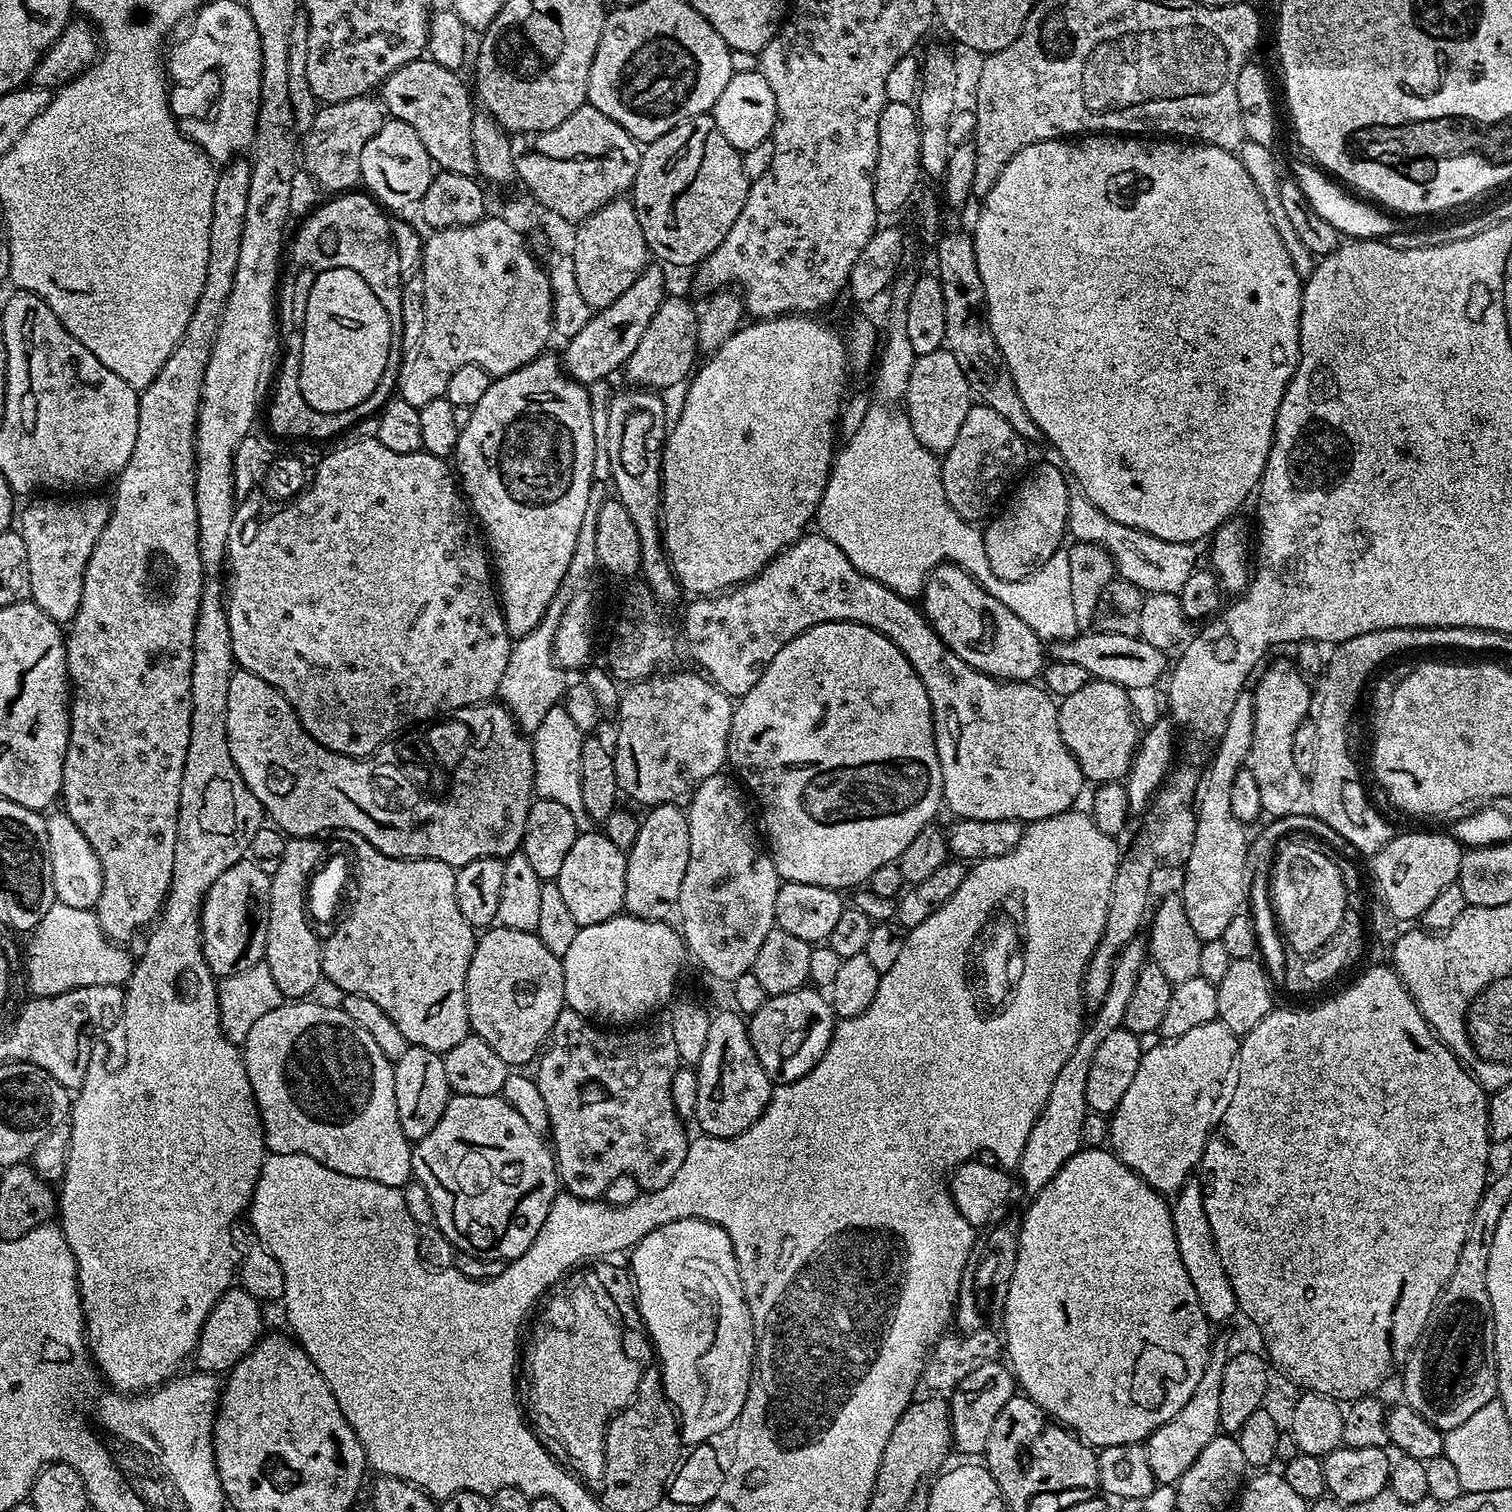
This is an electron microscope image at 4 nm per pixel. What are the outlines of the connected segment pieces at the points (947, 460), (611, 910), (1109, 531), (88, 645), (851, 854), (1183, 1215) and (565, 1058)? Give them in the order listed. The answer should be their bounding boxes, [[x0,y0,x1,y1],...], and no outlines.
[[940,403,1029,521],[555,831,627,925],[1067,490,1198,594],[62,158,251,942],[727,622,941,890],[1170,1178,1237,1322],[534,1006,690,1198]]

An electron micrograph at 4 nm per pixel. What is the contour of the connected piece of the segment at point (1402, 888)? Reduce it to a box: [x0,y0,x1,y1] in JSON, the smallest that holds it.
[1371,832,1462,921]

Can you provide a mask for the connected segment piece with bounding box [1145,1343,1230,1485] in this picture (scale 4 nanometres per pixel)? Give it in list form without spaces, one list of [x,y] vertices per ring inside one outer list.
[[[1216,1343],[1211,1345],[1207,1365],[1203,1368],[1202,1377],[1199,1378],[1198,1385],[1194,1388],[1189,1401],[1182,1406],[1174,1418],[1164,1423],[1148,1437],[1145,1452],[1157,1483],[1171,1485],[1177,1483],[1202,1449],[1219,1433],[1222,1371],[1225,1370],[1229,1355],[1230,1350],[1226,1344],[1225,1346]]]

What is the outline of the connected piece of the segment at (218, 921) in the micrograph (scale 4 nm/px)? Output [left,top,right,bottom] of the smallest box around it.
[206,866,252,978]

